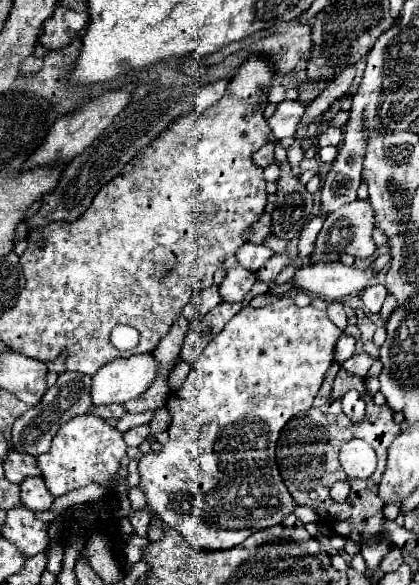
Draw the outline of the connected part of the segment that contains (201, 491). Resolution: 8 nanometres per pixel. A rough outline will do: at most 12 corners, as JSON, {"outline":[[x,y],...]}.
{"outline":[[292,298],[244,306],[138,458],[148,510],[194,552],[296,502],[280,430],[342,330]]}

